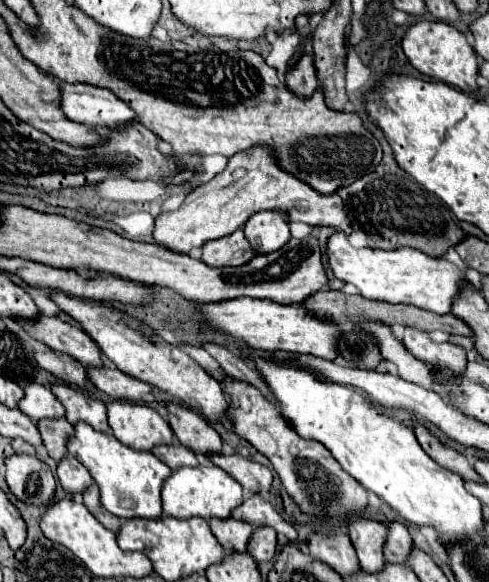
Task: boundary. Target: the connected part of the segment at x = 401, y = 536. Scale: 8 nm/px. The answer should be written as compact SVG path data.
M391 522L387 526L387 540L385 540L385 548L383 548L385 562L393 562L393 564L405 562L411 548L413 548L413 540L411 540L407 528L401 522Z

